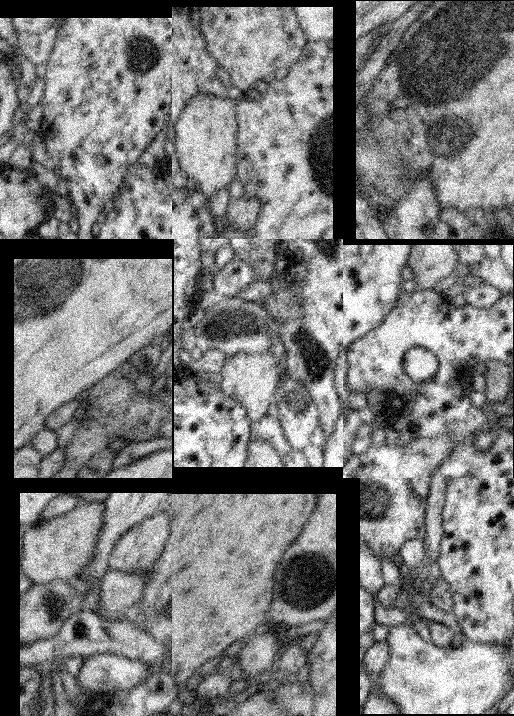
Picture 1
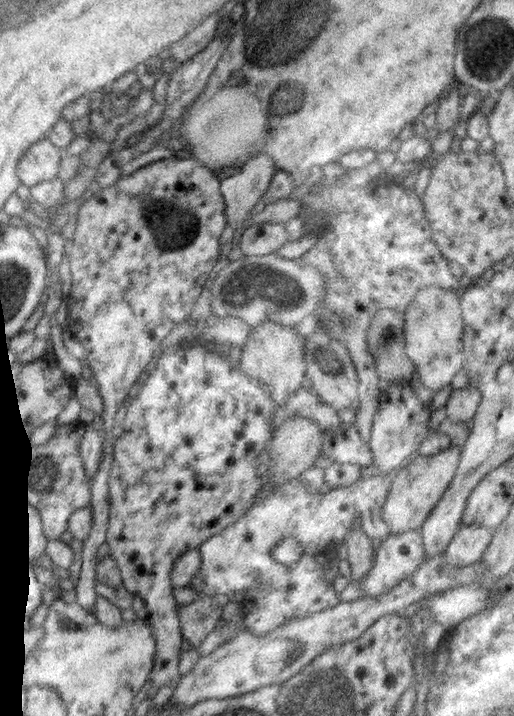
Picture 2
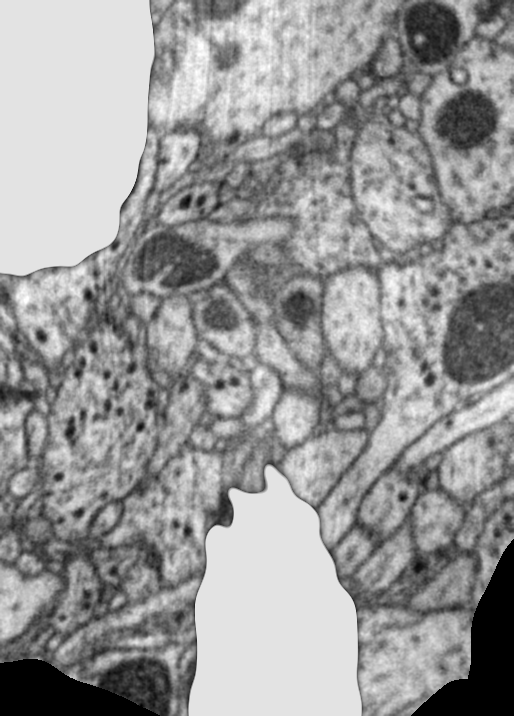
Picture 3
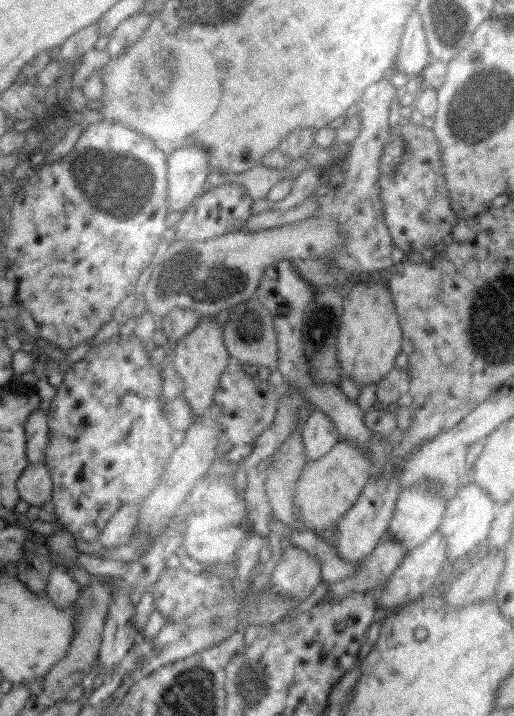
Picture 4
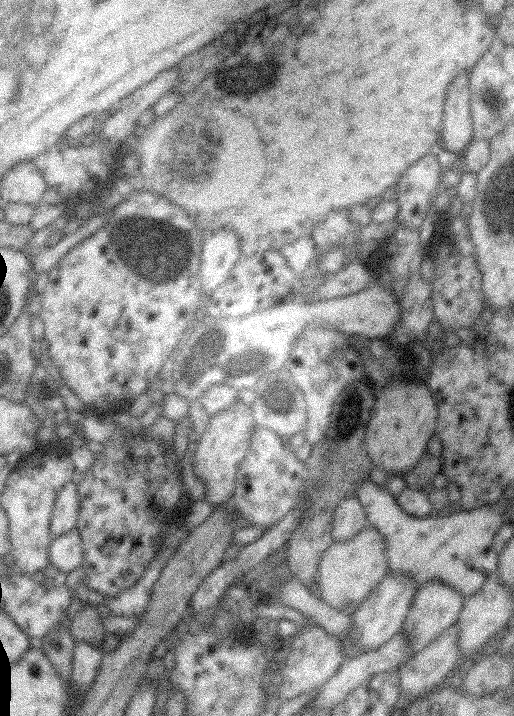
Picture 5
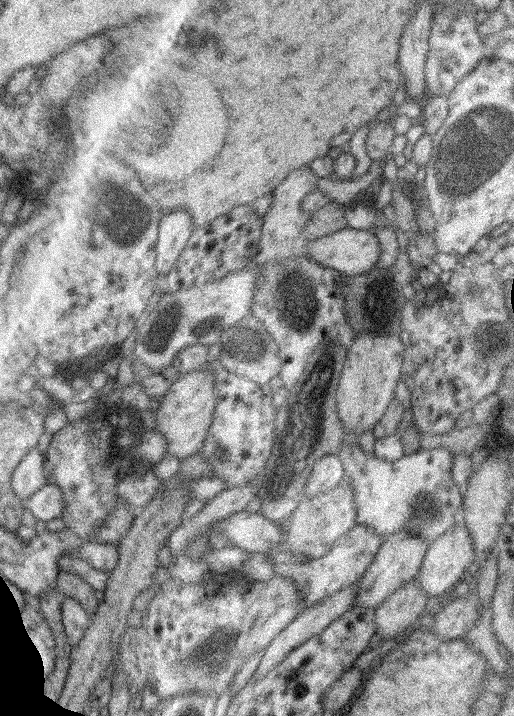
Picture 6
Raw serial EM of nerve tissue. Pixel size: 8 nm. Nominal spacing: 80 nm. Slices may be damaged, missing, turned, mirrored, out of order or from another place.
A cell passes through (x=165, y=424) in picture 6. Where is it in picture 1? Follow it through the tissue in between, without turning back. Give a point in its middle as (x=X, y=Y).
(x=251, y=379)

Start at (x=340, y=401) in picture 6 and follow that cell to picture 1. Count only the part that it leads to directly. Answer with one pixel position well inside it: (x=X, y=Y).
(x=205, y=135)

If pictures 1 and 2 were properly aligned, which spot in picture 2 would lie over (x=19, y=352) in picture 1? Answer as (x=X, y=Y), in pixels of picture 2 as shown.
(x=15, y=53)

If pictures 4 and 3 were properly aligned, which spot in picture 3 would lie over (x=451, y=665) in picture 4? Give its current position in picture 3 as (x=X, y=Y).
(x=404, y=676)

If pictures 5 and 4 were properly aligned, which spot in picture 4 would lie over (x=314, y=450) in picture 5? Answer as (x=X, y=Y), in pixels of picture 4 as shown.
(x=284, y=373)

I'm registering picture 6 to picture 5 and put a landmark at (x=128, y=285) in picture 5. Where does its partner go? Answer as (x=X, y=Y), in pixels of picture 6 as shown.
(x=96, y=253)

